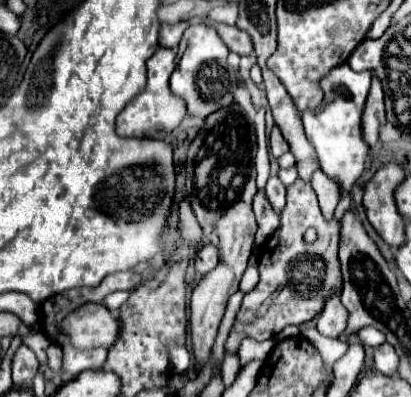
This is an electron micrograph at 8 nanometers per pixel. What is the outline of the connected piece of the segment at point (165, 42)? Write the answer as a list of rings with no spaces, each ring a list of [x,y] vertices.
[[[181,21],[181,23],[175,23],[175,25],[167,25],[163,23],[161,29],[159,29],[159,45],[161,47],[169,47],[169,49],[175,49],[181,41],[181,35],[183,31],[189,27],[187,21]]]

